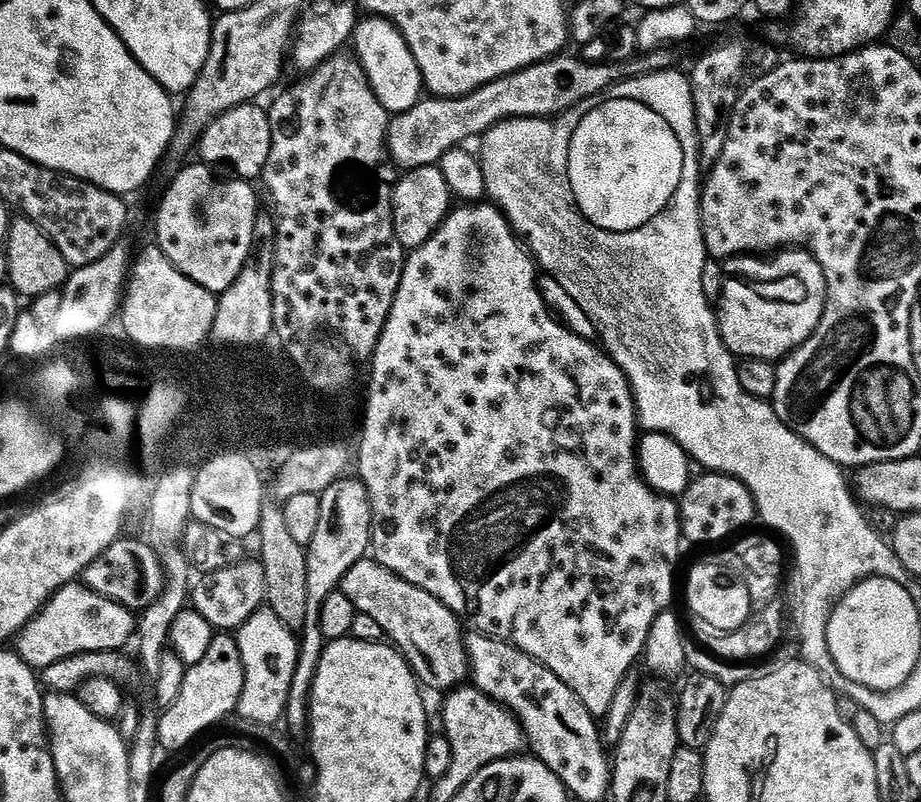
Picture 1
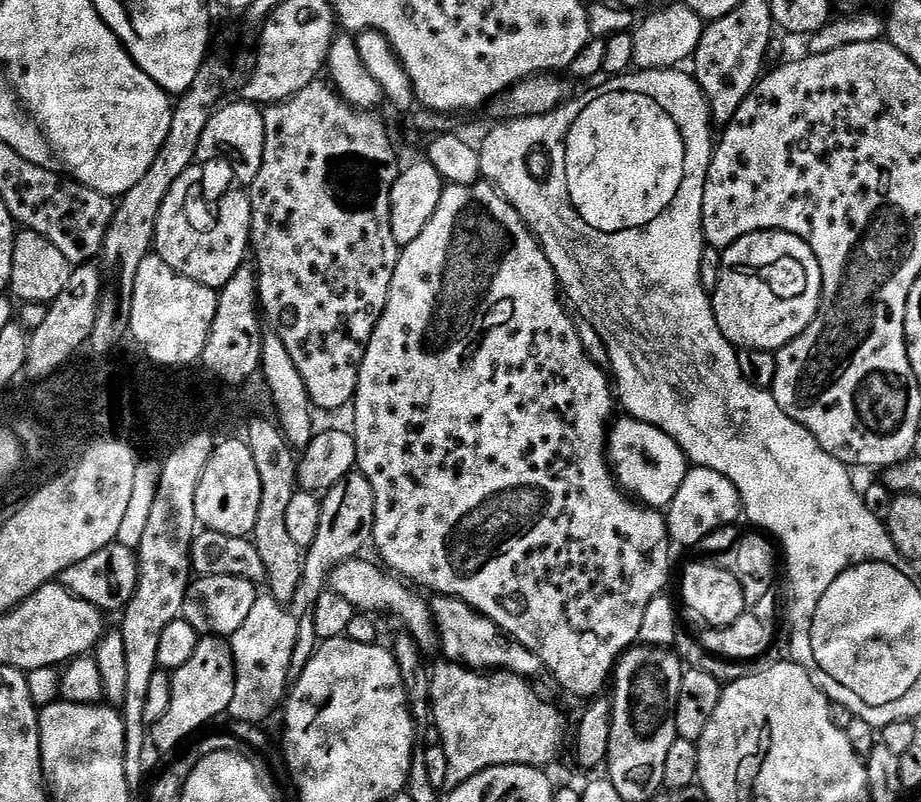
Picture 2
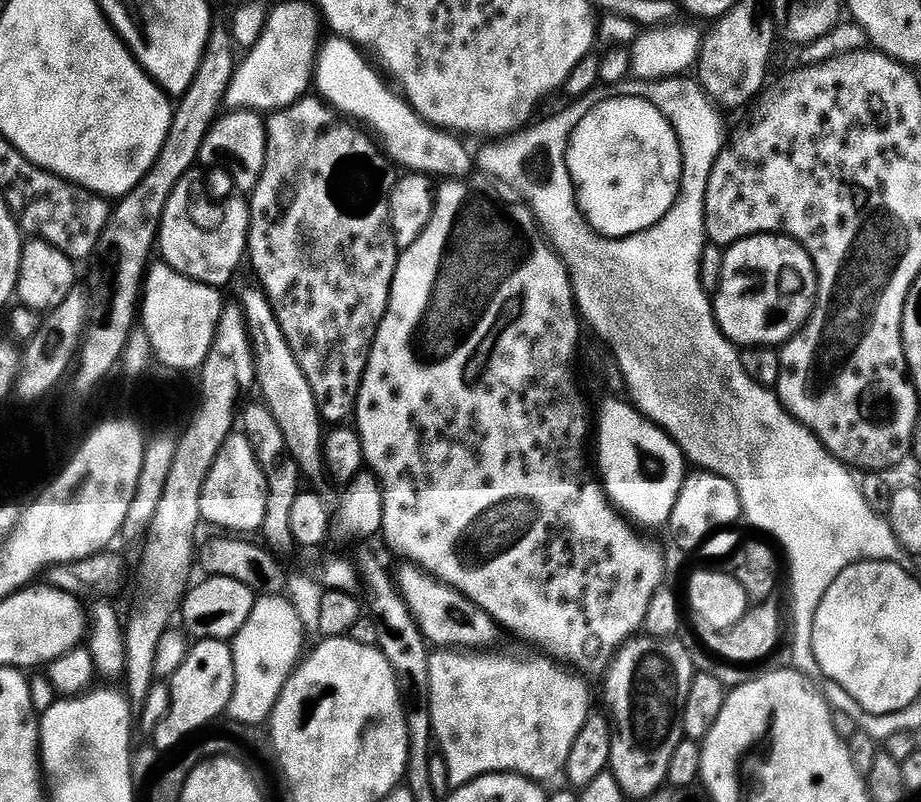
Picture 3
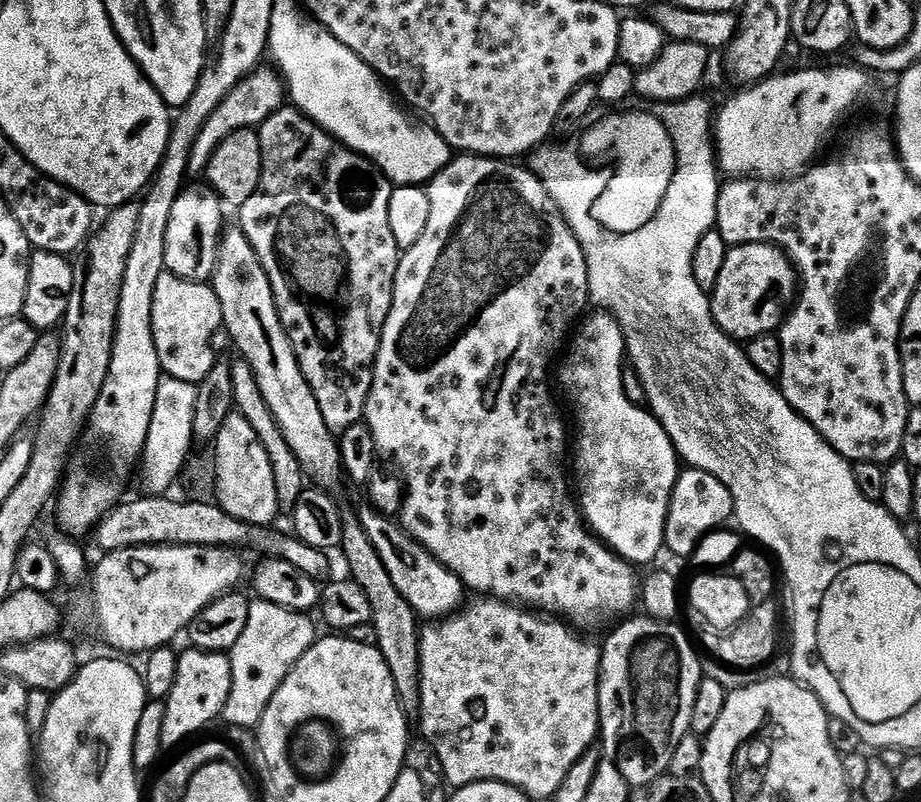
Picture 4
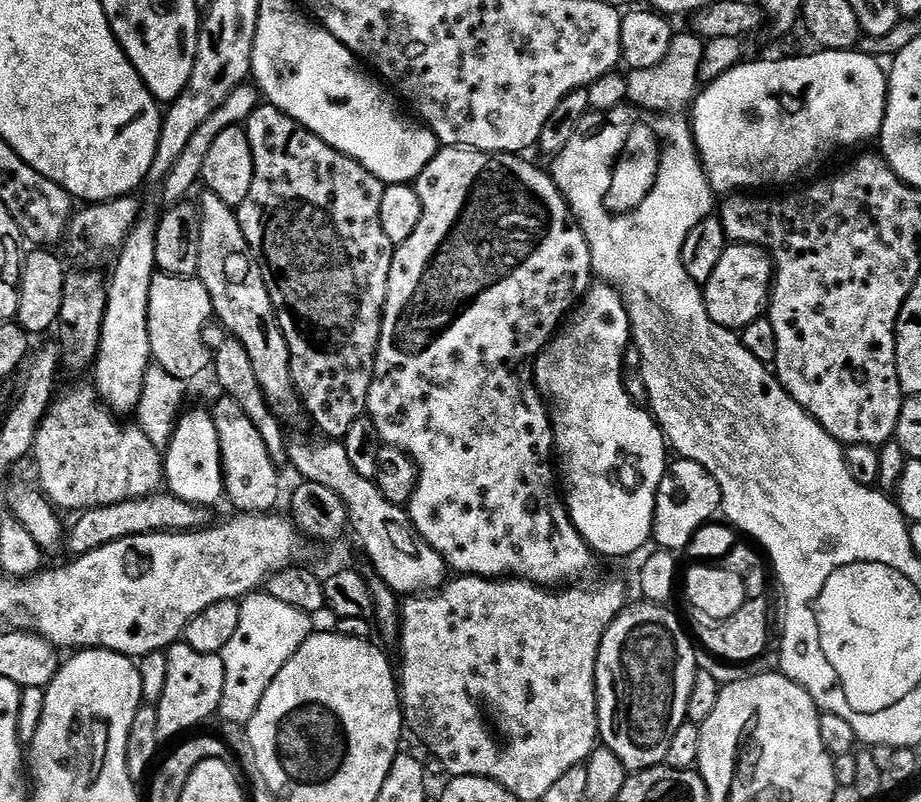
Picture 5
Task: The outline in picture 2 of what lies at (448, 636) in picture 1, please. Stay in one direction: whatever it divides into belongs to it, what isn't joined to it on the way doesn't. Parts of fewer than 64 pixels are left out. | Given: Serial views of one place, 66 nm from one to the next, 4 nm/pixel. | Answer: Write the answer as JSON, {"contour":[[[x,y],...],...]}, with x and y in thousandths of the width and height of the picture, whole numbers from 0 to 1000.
{"contour":[[[395,697],[378,698],[363,709],[358,722],[359,737],[366,743],[376,746],[376,751],[383,753],[392,764],[425,766],[439,779],[457,809],[465,810],[471,805],[473,808],[476,784],[470,774],[466,754],[459,753],[446,738],[448,734],[438,722],[422,716],[416,707],[407,708],[402,700]]]}

